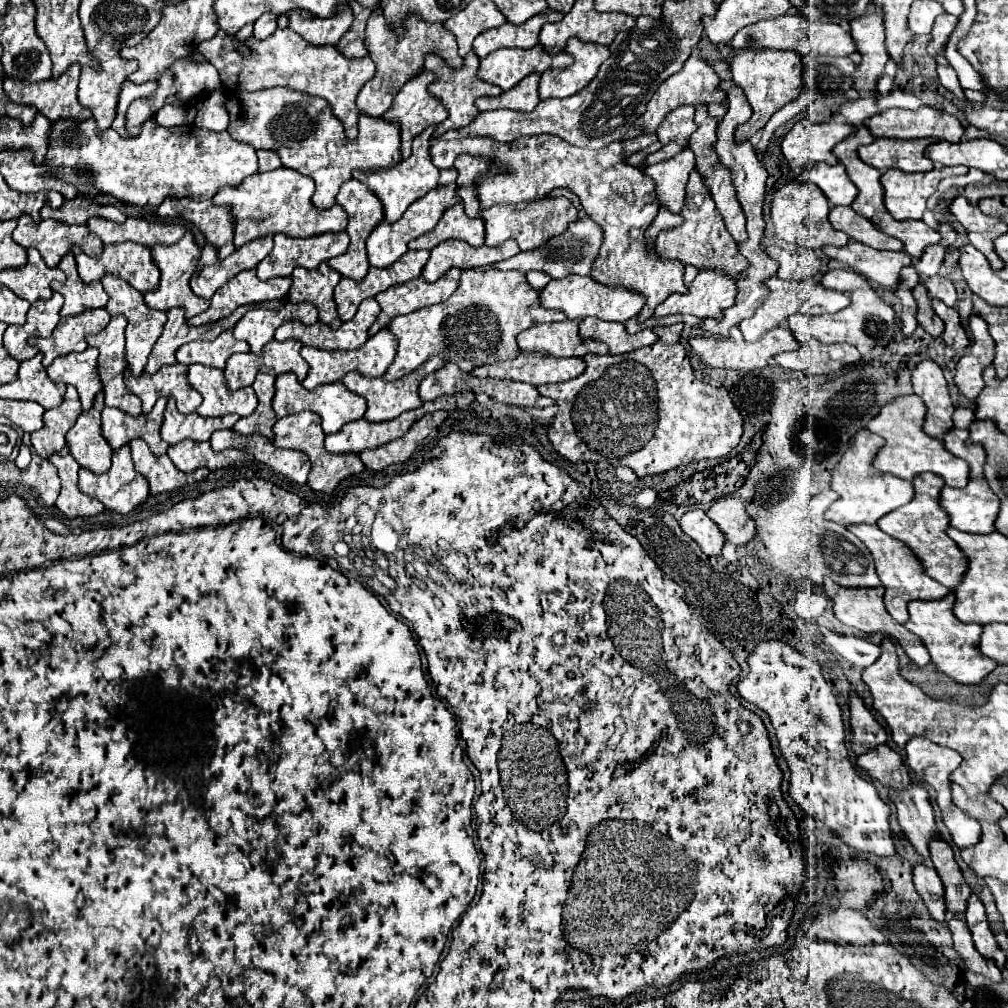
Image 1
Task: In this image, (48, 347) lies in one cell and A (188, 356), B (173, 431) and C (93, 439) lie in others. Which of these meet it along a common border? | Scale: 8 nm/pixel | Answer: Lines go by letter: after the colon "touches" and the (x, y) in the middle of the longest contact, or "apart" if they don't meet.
A: apart
B: apart
C: apart

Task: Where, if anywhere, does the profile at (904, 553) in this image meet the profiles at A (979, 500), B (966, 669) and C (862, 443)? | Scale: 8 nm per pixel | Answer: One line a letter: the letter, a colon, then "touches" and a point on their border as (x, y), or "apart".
A: apart
B: touches (922, 599)
C: touches (862, 523)

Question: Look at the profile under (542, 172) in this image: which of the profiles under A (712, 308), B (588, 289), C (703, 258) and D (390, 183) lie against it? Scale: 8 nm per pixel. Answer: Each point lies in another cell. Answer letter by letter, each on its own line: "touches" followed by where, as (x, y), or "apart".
A: touches (668, 296)
B: touches (622, 287)
C: touches (666, 259)
D: touches (431, 159)

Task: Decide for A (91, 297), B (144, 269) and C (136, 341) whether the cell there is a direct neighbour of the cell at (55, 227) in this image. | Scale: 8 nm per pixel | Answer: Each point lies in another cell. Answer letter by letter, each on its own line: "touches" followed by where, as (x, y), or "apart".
A: touches (63, 256)
B: touches (86, 252)
C: apart

